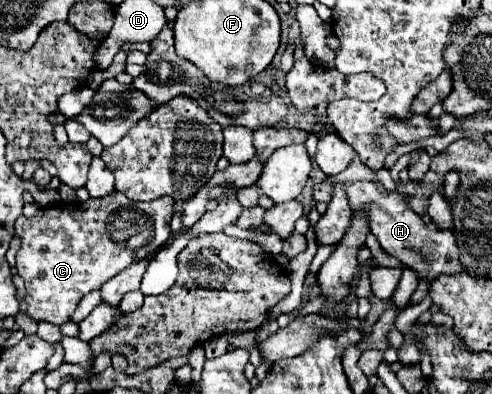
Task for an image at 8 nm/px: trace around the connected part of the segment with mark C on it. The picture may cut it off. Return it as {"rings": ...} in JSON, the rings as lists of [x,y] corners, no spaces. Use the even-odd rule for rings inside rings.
{"rings":[[[114,191],[104,199],[48,205],[32,217],[18,217],[16,235],[22,239],[22,247],[16,255],[16,267],[26,283],[26,315],[54,325],[70,321],[86,293],[100,289],[108,279],[168,243],[172,207],[172,199],[132,203]]]}

